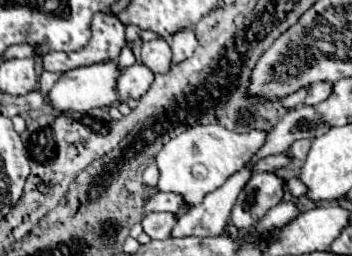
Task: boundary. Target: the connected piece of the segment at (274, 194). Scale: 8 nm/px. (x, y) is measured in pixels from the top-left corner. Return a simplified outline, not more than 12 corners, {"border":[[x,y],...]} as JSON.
{"border":[[254,173],[230,223],[254,227],[282,201],[284,181],[274,173]]}

